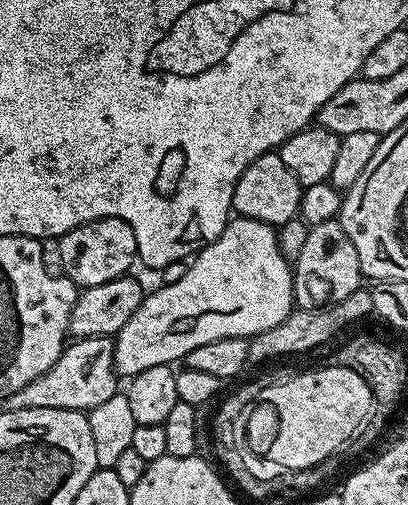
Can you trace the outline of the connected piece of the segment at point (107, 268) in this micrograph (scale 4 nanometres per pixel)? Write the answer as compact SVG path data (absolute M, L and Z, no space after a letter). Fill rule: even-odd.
M105 218L69 230L58 237L59 264L62 275L67 276L80 289L101 286L101 282L113 282L119 276L132 271L131 263L137 260L137 238L123 220Z

